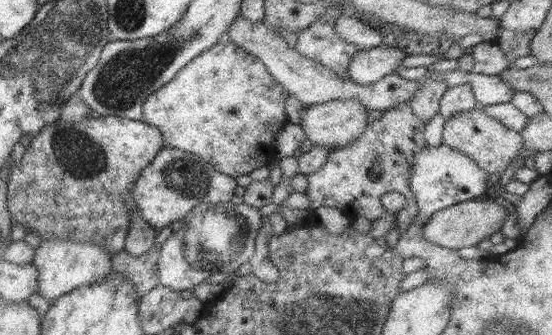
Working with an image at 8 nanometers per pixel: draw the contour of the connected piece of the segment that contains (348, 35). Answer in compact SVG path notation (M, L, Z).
M341 16L336 21L336 32L358 50L384 45L384 33L355 16Z

